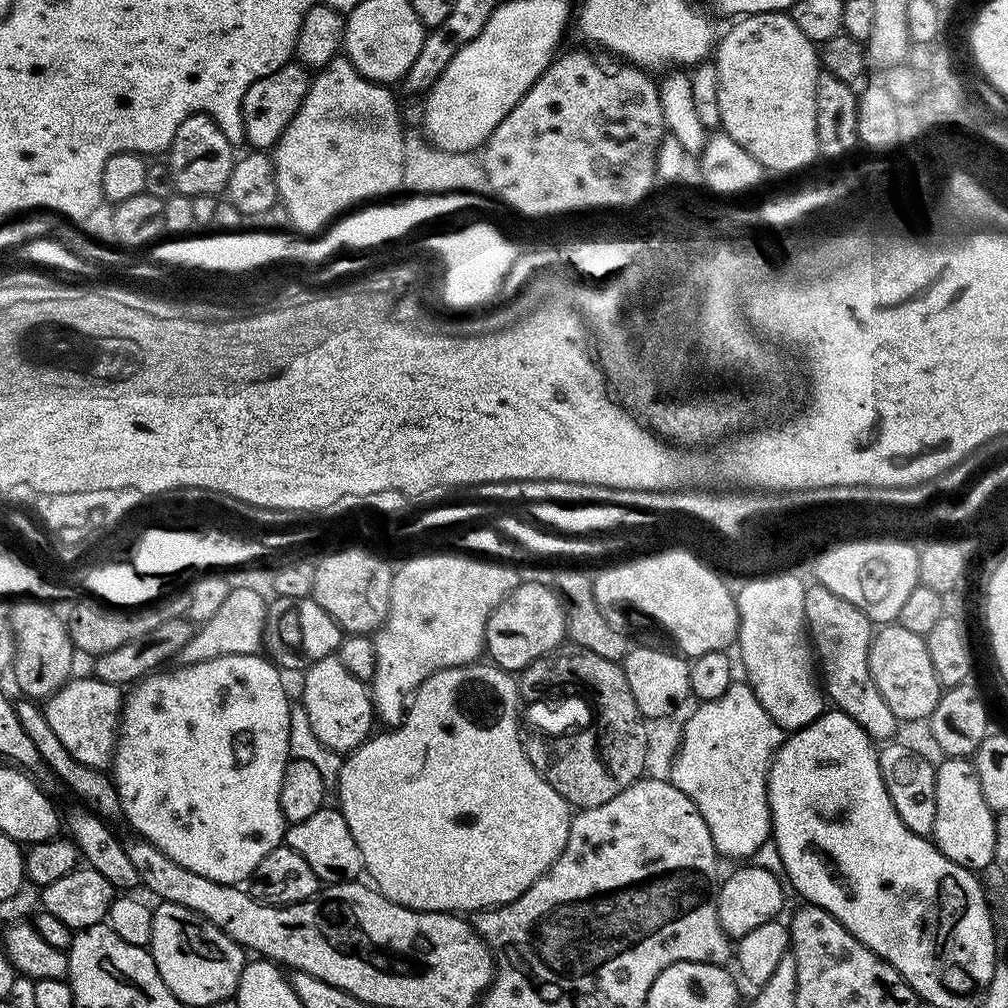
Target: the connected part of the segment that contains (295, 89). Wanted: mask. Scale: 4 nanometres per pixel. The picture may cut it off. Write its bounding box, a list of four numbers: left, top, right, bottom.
[242,62,312,150]

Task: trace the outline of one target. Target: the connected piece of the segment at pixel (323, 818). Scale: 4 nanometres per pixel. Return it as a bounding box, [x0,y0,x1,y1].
[283,806,364,885]

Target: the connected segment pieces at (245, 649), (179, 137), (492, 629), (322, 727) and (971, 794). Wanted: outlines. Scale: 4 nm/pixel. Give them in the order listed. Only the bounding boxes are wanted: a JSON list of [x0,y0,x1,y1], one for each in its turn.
[[179,588,268,664],[166,112,234,196],[484,582,568,674],[299,654,374,754],[931,758,996,870]]

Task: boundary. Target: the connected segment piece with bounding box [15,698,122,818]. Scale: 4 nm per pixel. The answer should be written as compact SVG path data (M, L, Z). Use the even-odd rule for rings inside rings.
M20 698L15 701L15 705L18 722L22 722L22 730L26 730L30 742L34 742L34 750L38 750L41 761L46 765L46 768L48 764L49 770L58 779L68 784L87 810L104 818L122 813L122 802L118 798L118 790L111 775L107 771L91 768L78 762L78 758L74 758L74 754L70 754L70 750L66 750L66 746L62 746L61 740L57 738L50 726L50 722L46 722L43 707L37 701L31 698Z

